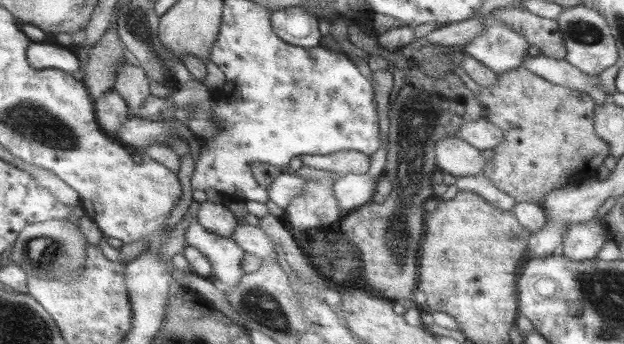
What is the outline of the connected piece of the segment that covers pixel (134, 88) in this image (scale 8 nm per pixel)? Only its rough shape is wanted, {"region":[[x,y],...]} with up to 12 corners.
{"region":[[136,64],[120,69],[115,88],[132,116],[152,94],[148,73]]}

